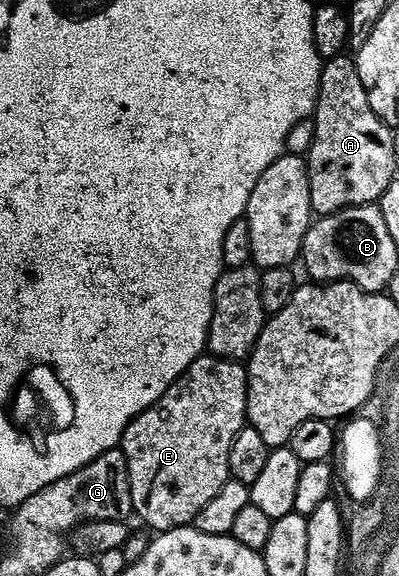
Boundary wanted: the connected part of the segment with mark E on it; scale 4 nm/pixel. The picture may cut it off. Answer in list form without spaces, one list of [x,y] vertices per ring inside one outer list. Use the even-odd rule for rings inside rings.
[[[202,354],[193,359],[180,378],[167,386],[164,394],[150,408],[140,412],[123,430],[119,447],[127,462],[133,512],[146,524],[142,524],[146,529],[159,533],[192,525],[195,514],[207,506],[207,501],[218,492],[223,482],[231,479],[231,442],[235,442],[235,434],[239,434],[239,430],[247,424],[248,385],[244,363]]]

